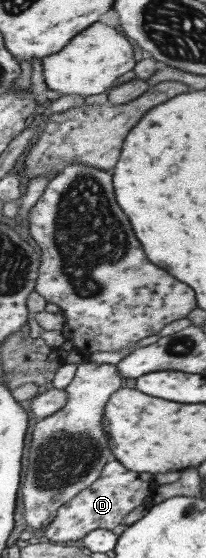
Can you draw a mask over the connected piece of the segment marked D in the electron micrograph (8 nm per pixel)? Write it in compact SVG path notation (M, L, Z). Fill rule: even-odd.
M118 460L110 462L102 471L101 477L92 486L83 490L76 498L61 507L58 518L43 531L49 541L68 542L84 541L93 530L114 530L122 525L138 507L144 507L146 502L154 496L154 474L138 474L122 466Z

